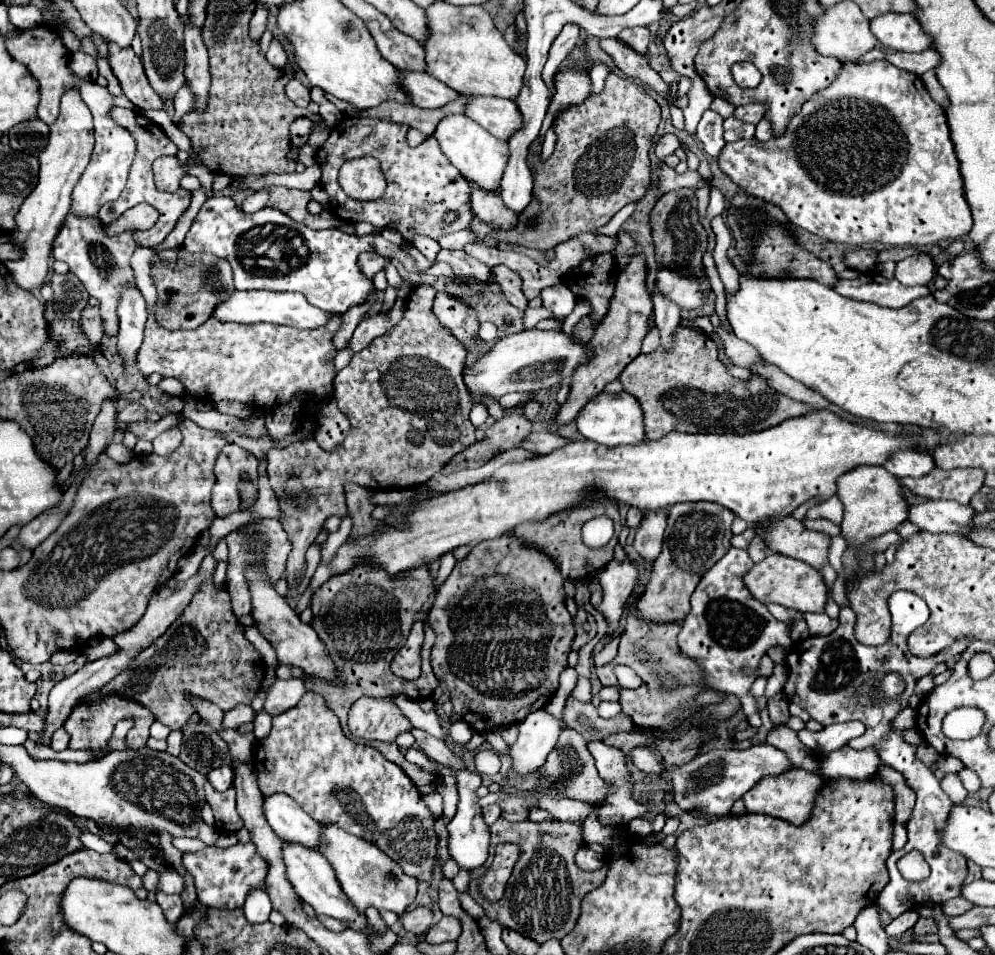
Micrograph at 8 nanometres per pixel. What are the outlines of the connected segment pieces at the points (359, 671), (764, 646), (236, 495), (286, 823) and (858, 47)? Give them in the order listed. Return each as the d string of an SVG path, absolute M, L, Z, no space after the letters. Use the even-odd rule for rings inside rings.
M368 561L356 563L350 571L330 577L314 593L312 597L314 617L310 625L312 629L316 627L318 637L326 643L330 657L334 659L334 663L338 665L338 671L348 683L348 691L326 685L320 679L316 679L314 683L308 683L308 681L304 683L308 689L324 695L326 705L338 715L342 729L348 738L351 738L351 733L346 719L348 719L352 701L356 701L358 697L364 697L364 695L388 697L394 691L406 693L410 699L420 699L420 701L424 697L430 697L432 685L438 683L430 667L430 649L436 635L426 623L434 597L436 597L436 587L434 587L432 573L428 573L428 565L420 565L400 575L388 575L382 567L370 565ZM414 621L422 621L424 633L426 633L426 647L422 649L422 675L412 685L396 685L396 675L390 671L390 661L396 655L394 651L398 651L406 643L406 635Z
M730 547L728 553L714 563L714 567L700 579L696 591L692 593L690 599L690 613L684 619L682 631L678 635L678 645L682 649L684 655L692 657L698 661L698 665L704 671L704 681L708 687L724 691L724 693L734 693L740 703L742 703L742 711L748 717L748 723L752 727L760 727L760 715L758 715L758 705L750 693L750 687L754 683L754 679L758 677L758 663L760 659L766 655L768 649L772 647L790 647L792 639L790 639L790 631L788 625L784 625L782 621L774 619L770 615L770 611L766 609L766 605L762 605L760 601L756 601L750 591L744 587L742 577L746 575L746 571L752 567L752 559L746 553L746 549L734 549Z
M226 445L222 453L216 459L216 485L212 491L212 509L218 517L228 517L230 513L238 511L242 497L240 497L240 485L254 485L258 487L258 459L238 445Z
M272 793L264 795L264 817L274 829L274 833L292 843L302 843L310 849L318 849L320 843L320 823L314 821L290 795Z
M842 1L836 7L828 7L826 13L814 21L814 47L828 57L836 57L836 59L850 59L856 61L862 55L866 55L868 51L872 51L874 47L878 47L878 39L874 39L868 19L862 15L860 7L852 1Z

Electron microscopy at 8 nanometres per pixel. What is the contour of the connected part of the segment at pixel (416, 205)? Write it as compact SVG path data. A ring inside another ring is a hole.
M346 117L340 121L328 141L318 149L316 159L322 169L320 187L328 193L328 207L344 221L368 221L378 229L392 227L402 233L406 241L412 241L414 235L428 235L432 239L442 237L444 233L452 233L458 229L470 229L472 209L470 209L470 187L460 171L442 155L438 141L428 137L418 147L410 147L406 143L406 125L396 125L390 121L370 119L370 117ZM356 157L376 157L380 161L382 173L388 181L388 187L380 199L374 201L356 201L350 199L340 183L338 171L344 161ZM454 211L456 219L446 225L444 215Z

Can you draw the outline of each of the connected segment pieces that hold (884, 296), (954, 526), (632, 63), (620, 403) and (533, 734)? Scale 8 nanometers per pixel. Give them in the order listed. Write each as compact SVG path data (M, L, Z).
M866 273L864 277L860 275L854 281L840 281L834 289L844 297L878 303L882 307L892 307L892 309L900 309L900 307L908 305L910 301L930 293L926 285L906 287L906 285L898 283L896 279L874 277L872 273Z
M928 499L908 509L908 521L920 531L930 533L962 533L972 527L974 509L970 505L960 505L950 499Z
M616 37L610 39L602 39L600 47L614 59L616 67L620 71L624 71L628 77L640 79L642 83L654 87L658 93L662 93L664 97L668 95L668 85L662 81L662 77L650 67L648 59L644 53L634 51L630 45L626 45L624 41L618 41Z
M626 391L622 393L600 393L596 395L576 417L578 431L600 445L618 447L618 445L638 445L644 441L644 411L640 403Z
M538 709L518 723L518 729L518 741L510 747L514 761L512 767L520 775L526 775L544 765L548 753L560 737L562 721L550 715L546 709Z

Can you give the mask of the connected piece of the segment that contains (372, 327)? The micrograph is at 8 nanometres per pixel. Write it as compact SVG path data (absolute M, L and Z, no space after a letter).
M396 299L390 311L380 311L376 315L364 317L358 323L358 327L356 327L356 331L354 331L352 339L350 339L352 353L358 353L360 347L366 347L372 339L388 333L394 325L398 325L398 321L404 315L404 309L406 309L406 299Z

